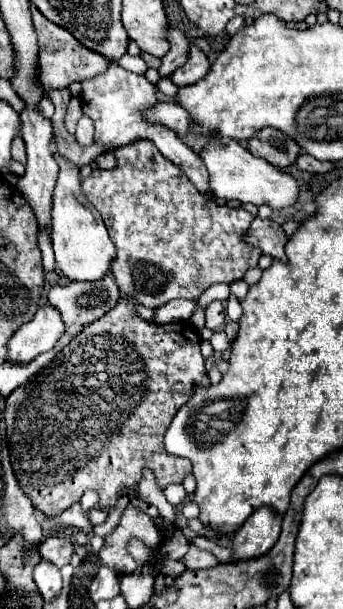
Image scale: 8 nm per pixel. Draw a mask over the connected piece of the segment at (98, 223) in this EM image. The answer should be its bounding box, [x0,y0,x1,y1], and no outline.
[51,163,115,281]

